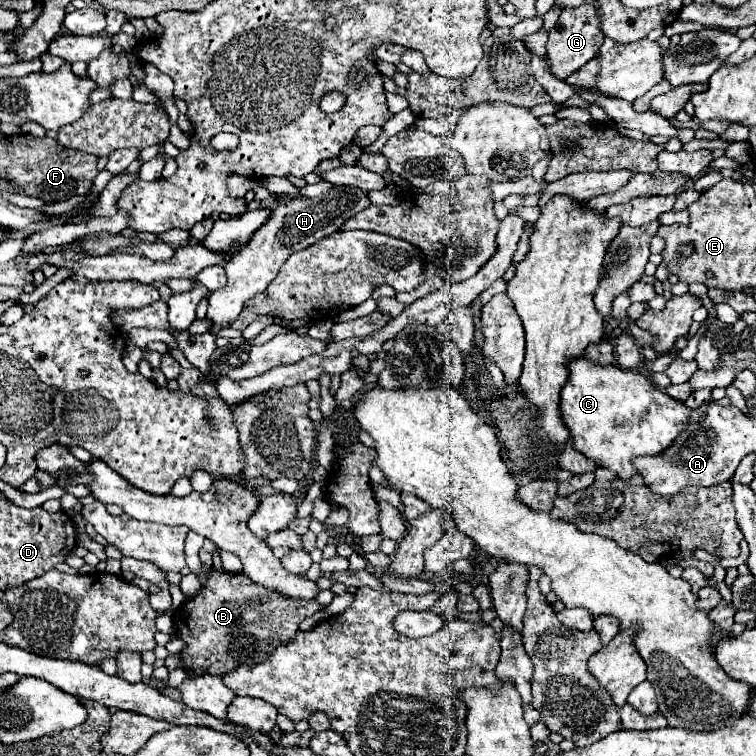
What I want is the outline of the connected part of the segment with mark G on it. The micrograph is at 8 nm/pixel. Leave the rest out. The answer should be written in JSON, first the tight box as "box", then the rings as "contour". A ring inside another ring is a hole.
{"box":[546,5,604,79],"contour":[[[580,5],[580,7],[566,7],[560,13],[556,27],[550,31],[550,39],[546,43],[548,57],[552,61],[552,75],[558,79],[566,79],[582,65],[586,65],[592,57],[596,57],[600,45],[604,41],[604,33],[600,29],[600,19],[596,15],[594,5]]]}

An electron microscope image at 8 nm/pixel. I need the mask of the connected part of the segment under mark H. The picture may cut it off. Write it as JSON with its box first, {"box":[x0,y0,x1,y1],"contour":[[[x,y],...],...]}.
{"box":[208,187,370,333],"contour":[[[358,187],[336,189],[334,197],[332,197],[332,189],[330,189],[328,193],[322,193],[320,197],[312,197],[312,199],[294,197],[292,201],[278,205],[270,213],[268,221],[252,235],[252,241],[248,241],[248,245],[244,245],[244,249],[240,249],[234,255],[234,259],[224,267],[226,275],[228,275],[226,287],[210,293],[208,319],[214,321],[214,327],[210,333],[216,333],[216,331],[228,327],[228,323],[234,321],[236,315],[242,311],[244,301],[262,293],[274,281],[280,267],[292,253],[318,243],[320,239],[328,237],[332,231],[338,231],[340,225],[332,227],[332,221],[346,221],[346,219],[350,219],[350,215],[362,211],[368,205],[370,205],[370,201],[368,201],[366,193],[360,191]]]}

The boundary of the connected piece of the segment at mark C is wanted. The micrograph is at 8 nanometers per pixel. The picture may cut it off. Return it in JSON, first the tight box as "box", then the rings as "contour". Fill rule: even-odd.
{"box":[560,357,690,479],"contour":[[[586,357],[572,359],[568,371],[570,379],[562,389],[560,415],[572,435],[572,445],[592,461],[602,461],[602,465],[620,479],[630,479],[636,473],[630,463],[632,457],[664,451],[680,431],[686,429],[684,421],[690,409],[654,387],[652,381],[638,371],[592,363]]]}

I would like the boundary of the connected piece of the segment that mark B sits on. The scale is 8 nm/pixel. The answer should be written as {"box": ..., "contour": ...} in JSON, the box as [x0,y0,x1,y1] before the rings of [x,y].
{"box":[166,565,322,675],"contour":[[[202,565],[196,575],[204,573],[210,575],[202,583],[200,593],[194,599],[186,599],[174,613],[174,629],[186,641],[186,649],[166,659],[168,669],[202,667],[210,675],[224,675],[238,665],[260,663],[276,645],[296,635],[300,621],[322,609],[318,601],[292,601],[292,597],[280,597],[270,589],[254,585],[246,573],[226,573]]]}

